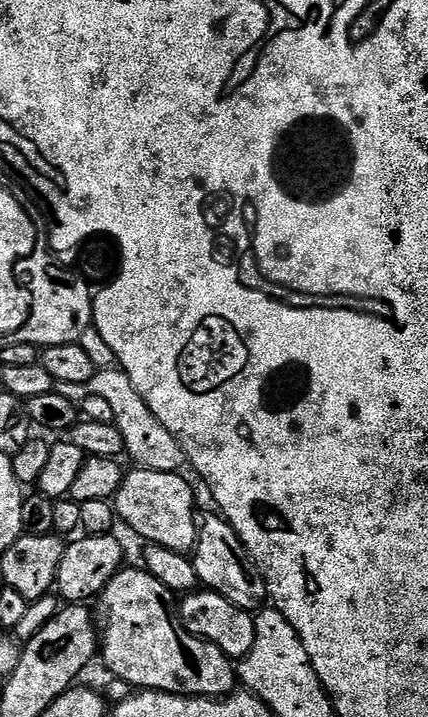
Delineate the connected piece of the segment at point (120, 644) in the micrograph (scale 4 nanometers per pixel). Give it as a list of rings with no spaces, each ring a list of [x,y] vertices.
[[[121,567],[114,578],[110,578],[110,582],[102,589],[98,599],[95,601],[94,607],[94,623],[98,629],[98,656],[104,664],[117,676],[120,680],[125,680],[128,684],[133,684],[133,689],[147,690],[149,692],[165,692],[171,696],[191,696],[193,698],[223,698],[232,695],[238,688],[238,668],[233,661],[229,660],[221,648],[214,646],[209,640],[201,640],[198,636],[192,636],[182,626],[179,615],[176,611],[178,608],[177,597],[166,586],[162,586],[162,582],[158,582],[158,578],[154,578],[149,572],[145,572],[143,567],[128,568]]]

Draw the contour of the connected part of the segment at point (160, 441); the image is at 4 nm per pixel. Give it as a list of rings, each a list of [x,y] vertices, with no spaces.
[[[102,368],[88,383],[55,383],[54,390],[60,397],[75,404],[81,404],[85,398],[92,395],[105,399],[114,413],[114,424],[123,434],[125,453],[129,458],[131,456],[139,467],[153,469],[156,472],[177,472],[185,465],[185,454],[176,439],[165,427],[162,427],[160,420],[149,410],[148,404],[138,394],[123,369]]]

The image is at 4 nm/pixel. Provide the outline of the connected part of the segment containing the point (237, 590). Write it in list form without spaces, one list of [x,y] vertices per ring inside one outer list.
[[[213,514],[205,520],[203,517],[198,528],[192,565],[196,567],[197,581],[207,591],[222,594],[222,598],[234,602],[234,606],[250,613],[255,613],[265,607],[268,600],[268,588],[264,585],[262,574],[249,558],[248,551],[244,549],[244,544],[238,538],[238,534],[228,525],[223,516]]]

